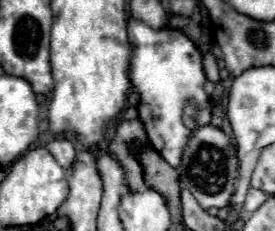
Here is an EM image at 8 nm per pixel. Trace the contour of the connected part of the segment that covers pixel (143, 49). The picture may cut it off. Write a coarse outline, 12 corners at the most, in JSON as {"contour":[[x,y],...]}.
{"contour":[[130,17],[130,79],[152,147],[180,165],[210,123],[202,53],[180,29]]}

